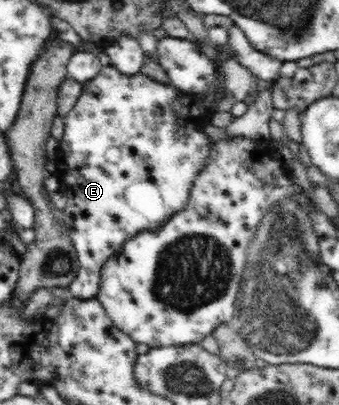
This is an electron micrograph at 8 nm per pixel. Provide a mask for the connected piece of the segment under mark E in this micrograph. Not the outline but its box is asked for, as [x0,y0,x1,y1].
[53,36,234,300]

